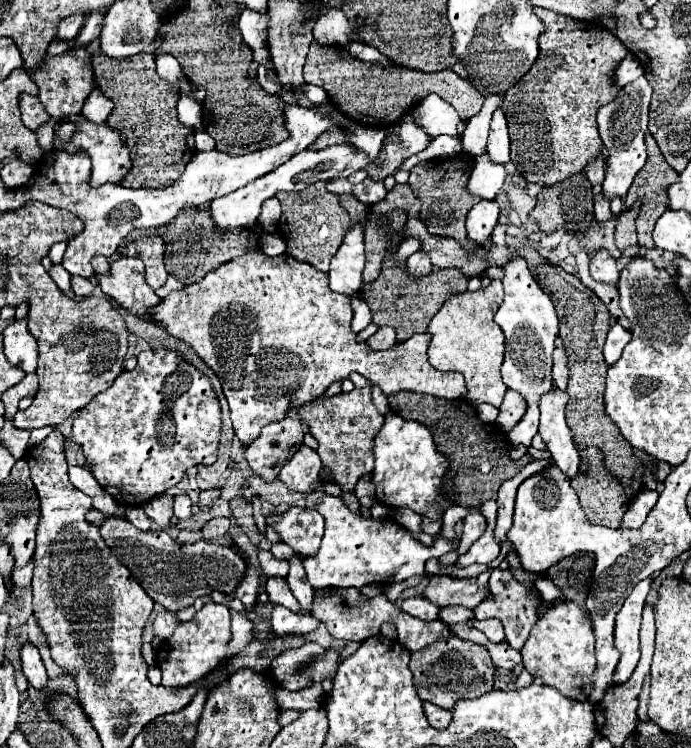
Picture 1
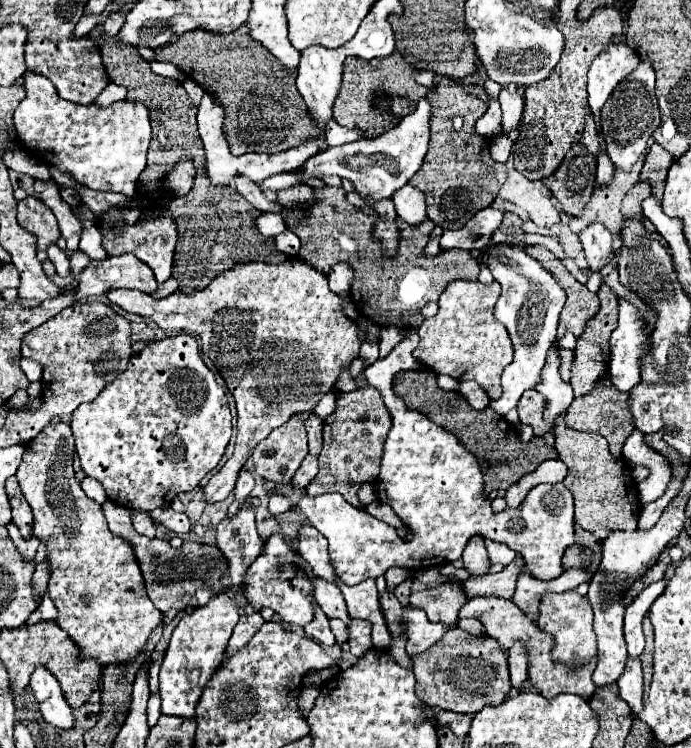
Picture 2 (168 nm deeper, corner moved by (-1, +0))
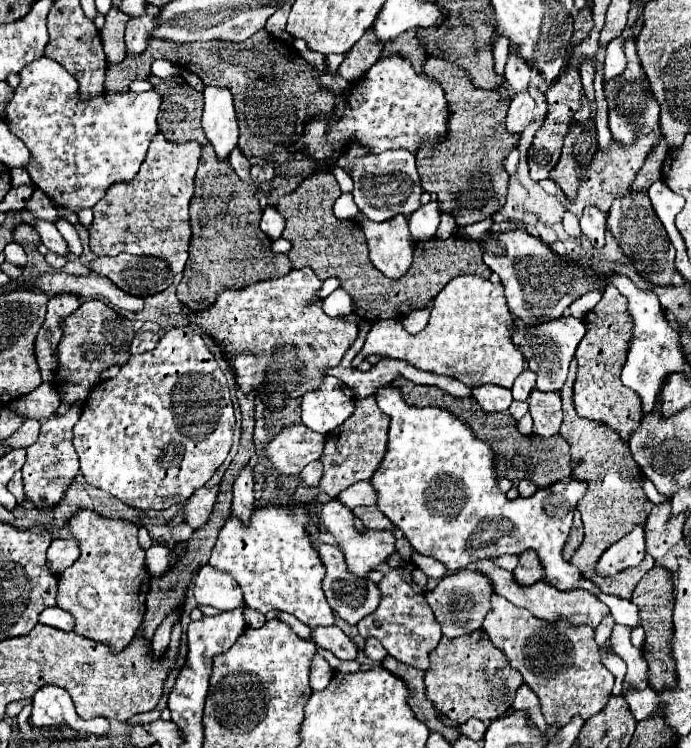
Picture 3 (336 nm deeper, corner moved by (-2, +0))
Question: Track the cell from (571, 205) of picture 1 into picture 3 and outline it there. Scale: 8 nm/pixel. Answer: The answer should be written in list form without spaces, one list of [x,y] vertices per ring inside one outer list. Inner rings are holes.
[[[594,122],[574,124],[570,128],[570,134],[564,138],[564,148],[558,164],[550,170],[550,178],[560,186],[568,200],[576,198],[580,182],[596,150],[598,144]]]

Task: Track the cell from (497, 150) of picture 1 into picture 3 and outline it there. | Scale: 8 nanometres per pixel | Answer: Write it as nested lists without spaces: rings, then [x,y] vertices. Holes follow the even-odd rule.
[[[508,58],[504,78],[506,78],[508,86],[514,90],[514,94],[520,94],[528,88],[530,72],[532,72],[530,66],[526,66],[526,62],[522,62],[520,58]]]

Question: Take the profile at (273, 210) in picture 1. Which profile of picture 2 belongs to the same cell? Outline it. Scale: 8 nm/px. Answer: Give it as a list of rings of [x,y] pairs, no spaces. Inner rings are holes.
[[[237,178],[237,180],[233,180],[233,184],[235,184],[235,188],[237,188],[257,210],[281,214],[281,206],[279,206],[277,202],[269,202],[269,200],[263,196],[261,188],[259,188],[253,180],[249,180],[249,178]]]

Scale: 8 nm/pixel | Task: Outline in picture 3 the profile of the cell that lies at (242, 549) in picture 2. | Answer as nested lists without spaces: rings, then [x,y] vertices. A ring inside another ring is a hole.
[[[242,470],[234,482],[234,498],[232,498],[232,516],[242,524],[250,522],[250,514],[254,512],[254,494],[252,494],[252,472]]]

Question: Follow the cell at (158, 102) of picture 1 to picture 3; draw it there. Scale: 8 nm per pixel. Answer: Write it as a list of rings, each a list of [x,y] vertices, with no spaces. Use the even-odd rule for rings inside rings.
[[[148,76],[148,82],[154,86],[154,90],[158,90],[158,94],[162,96],[162,106],[158,112],[158,128],[160,132],[170,140],[170,142],[190,142],[196,140],[200,146],[206,144],[206,136],[204,130],[200,126],[200,116],[202,116],[202,92],[194,90],[182,76],[174,76],[174,78],[156,78],[156,76]]]

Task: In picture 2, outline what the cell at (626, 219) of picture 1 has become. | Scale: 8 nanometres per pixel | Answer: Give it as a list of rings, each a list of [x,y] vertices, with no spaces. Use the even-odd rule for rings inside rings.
[[[637,182],[637,186],[633,186],[633,190],[629,190],[623,198],[623,216],[625,220],[629,218],[641,218],[641,202],[651,194],[651,186],[649,182]]]

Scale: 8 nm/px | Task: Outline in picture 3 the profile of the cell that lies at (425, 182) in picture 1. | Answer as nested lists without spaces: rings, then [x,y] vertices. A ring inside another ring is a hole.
[[[428,58],[424,74],[434,78],[442,88],[448,102],[446,132],[438,142],[424,142],[416,154],[418,174],[422,188],[434,192],[440,212],[452,214],[458,226],[480,222],[494,216],[504,206],[508,172],[504,170],[504,156],[518,144],[518,134],[508,134],[504,128],[510,100],[500,100],[494,90],[476,88],[464,70],[450,66],[446,60]]]

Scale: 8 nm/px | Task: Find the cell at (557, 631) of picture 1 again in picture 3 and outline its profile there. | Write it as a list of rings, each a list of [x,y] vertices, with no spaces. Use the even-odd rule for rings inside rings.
[[[480,558],[474,568],[492,582],[492,588],[494,588],[496,594],[504,596],[506,600],[510,600],[512,604],[516,604],[516,606],[520,606],[520,608],[530,610],[536,618],[546,620],[546,622],[568,620],[570,624],[574,624],[574,628],[584,626],[584,624],[590,626],[590,628],[596,628],[596,626],[602,622],[602,618],[610,612],[608,606],[602,604],[602,602],[600,602],[592,592],[588,592],[588,590],[560,592],[558,588],[554,588],[554,586],[550,586],[550,584],[546,584],[546,582],[542,582],[542,580],[536,582],[536,584],[532,584],[532,586],[518,586],[518,584],[514,582],[514,578],[512,578],[512,572],[506,572],[506,570],[498,568],[498,566],[494,564],[494,560],[490,560],[490,558]]]

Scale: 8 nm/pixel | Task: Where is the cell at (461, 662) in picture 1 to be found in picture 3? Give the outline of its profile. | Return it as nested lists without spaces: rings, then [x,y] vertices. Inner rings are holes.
[[[476,630],[472,634],[458,636],[458,638],[452,638],[452,640],[442,636],[440,644],[430,652],[430,668],[426,670],[424,684],[426,684],[426,698],[436,706],[436,710],[442,712],[444,716],[448,716],[452,722],[462,724],[470,718],[492,720],[492,718],[500,718],[502,714],[506,714],[508,708],[514,702],[514,694],[516,694],[518,686],[522,684],[522,676],[518,674],[518,670],[514,670],[510,666],[510,662],[502,654],[502,650],[498,650],[486,638],[486,632]]]

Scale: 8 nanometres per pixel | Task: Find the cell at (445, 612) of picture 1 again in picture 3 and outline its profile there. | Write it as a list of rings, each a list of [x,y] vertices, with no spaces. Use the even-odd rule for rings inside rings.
[[[492,594],[482,630],[536,692],[548,724],[558,722],[560,726],[566,726],[576,714],[588,720],[606,706],[614,686],[614,676],[600,662],[594,630],[590,626],[572,628],[570,622],[542,622],[528,610]]]

